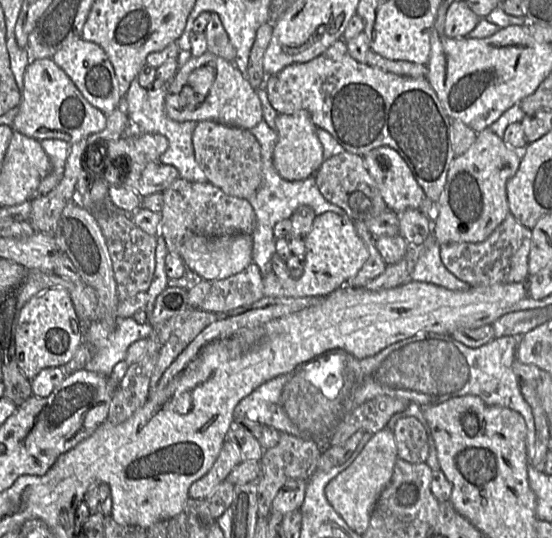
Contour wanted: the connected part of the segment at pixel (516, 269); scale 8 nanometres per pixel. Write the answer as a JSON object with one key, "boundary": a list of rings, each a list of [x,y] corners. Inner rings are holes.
{"boundary":[[[509,213],[483,242],[458,242],[441,245],[440,258],[455,277],[471,287],[521,282],[529,275],[528,256],[531,237],[531,229],[521,225]]]}

